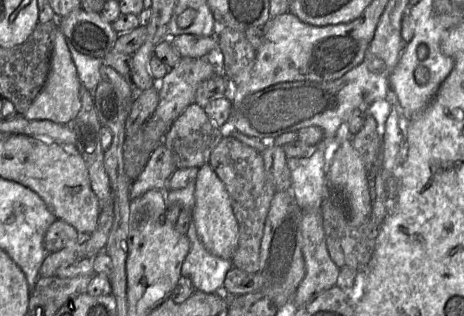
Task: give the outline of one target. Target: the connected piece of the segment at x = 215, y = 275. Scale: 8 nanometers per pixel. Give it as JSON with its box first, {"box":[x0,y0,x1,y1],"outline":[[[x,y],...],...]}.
{"box":[181,219,233,293],"outline":[[[193,219],[185,235],[190,240],[190,250],[181,266],[181,276],[189,278],[195,290],[205,293],[222,292],[226,274],[233,268],[232,259],[215,256],[204,247]]]}

